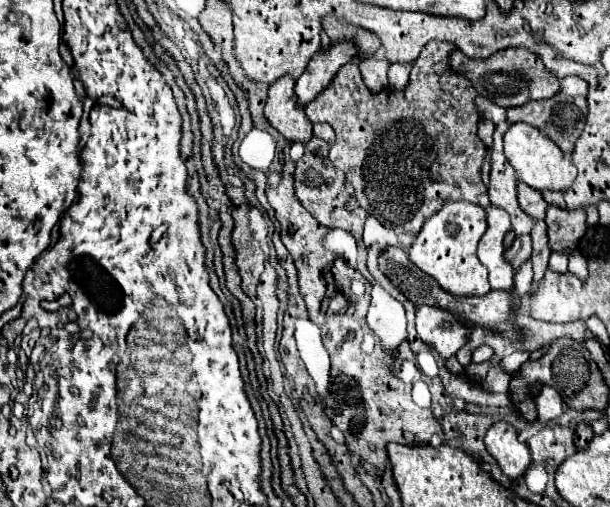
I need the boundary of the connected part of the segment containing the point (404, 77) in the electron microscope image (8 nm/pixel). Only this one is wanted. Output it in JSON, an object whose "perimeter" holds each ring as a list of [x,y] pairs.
{"perimeter":[[[390,63],[388,69],[388,79],[390,79],[390,87],[392,89],[404,89],[404,85],[408,85],[408,75],[410,75],[410,67],[412,65],[400,65],[400,63]]]}

